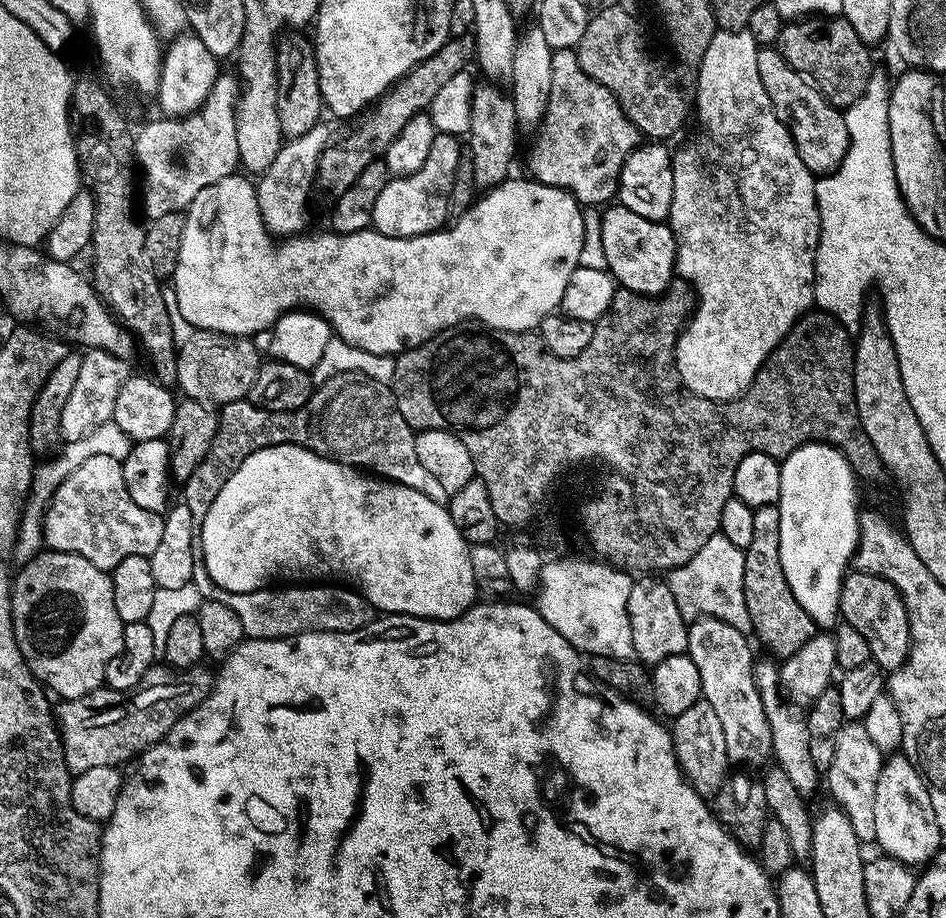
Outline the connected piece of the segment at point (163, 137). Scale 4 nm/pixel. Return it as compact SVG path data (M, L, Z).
M220 74L215 82L213 88L209 92L209 96L202 102L199 109L195 112L190 112L187 115L182 116L169 116L165 115L162 120L152 120L140 133L136 136L136 144L134 143L134 160L140 168L144 171L144 212L148 215L149 221L161 218L164 214L170 214L171 212L183 213L194 202L194 198L198 198L198 194L201 190L206 190L206 186L210 186L214 182L218 182L222 178L233 175L237 171L240 164L240 155L238 154L238 126L236 125L236 103L240 100L240 81L235 75L226 76L226 74Z

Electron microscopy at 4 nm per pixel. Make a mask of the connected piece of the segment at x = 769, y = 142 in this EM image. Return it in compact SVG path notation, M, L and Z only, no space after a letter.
M721 28L713 32L710 42L704 48L704 52L700 56L700 63L695 69L696 72L696 100L694 96L694 120L700 123L700 129L685 142L684 148L675 149L672 152L672 173L674 174L674 202L670 202L670 214L666 221L669 228L672 230L672 237L676 240L676 267L675 271L680 272L689 280L687 283L690 285L691 291L695 296L694 311L691 313L690 319L679 329L678 335L674 340L674 372L677 372L680 377L678 377L679 383L683 385L689 393L695 396L701 396L705 400L710 400L713 402L725 402L724 400L732 400L735 398L743 397L744 393L747 392L748 387L752 385L753 380L756 379L757 374L760 372L760 367L768 361L769 356L772 355L772 351L780 345L780 341L784 339L784 336L789 332L793 326L795 326L796 321L804 315L805 312L809 311L814 304L814 285L816 283L816 277L818 275L816 271L816 247L820 241L820 217L822 215L821 205L816 199L816 186L818 183L817 177L810 171L808 167L802 162L802 158L798 158L798 150L794 146L792 141L792 135L790 130L782 123L781 120L776 116L776 112L772 109L772 103L770 98L766 94L766 90L762 86L762 78L758 78L758 54L760 53L760 48L757 45L754 34L750 34L747 28L740 28L736 32L730 30L729 28Z

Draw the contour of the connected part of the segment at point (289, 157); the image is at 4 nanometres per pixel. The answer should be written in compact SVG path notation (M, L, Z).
M327 123L313 126L306 134L293 136L281 143L274 162L255 181L256 197L264 224L276 238L287 238L305 231L304 223L308 220L308 199L316 184L316 171L320 156L328 149Z

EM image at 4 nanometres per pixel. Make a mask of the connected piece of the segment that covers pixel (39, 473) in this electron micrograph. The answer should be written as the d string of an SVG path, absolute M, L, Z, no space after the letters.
M111 422L102 424L94 429L93 433L80 441L67 442L55 453L53 460L48 460L44 465L37 467L32 474L32 490L28 493L28 499L24 505L24 516L20 520L20 534L16 537L16 546L14 555L20 559L20 562L27 562L41 551L42 548L42 517L44 509L48 507L48 501L60 486L64 479L70 474L74 474L74 470L78 470L78 466L82 466L82 462L86 462L86 458L94 458L94 454L110 454L111 456L125 457L128 451L132 449L133 440L123 432L117 424Z

